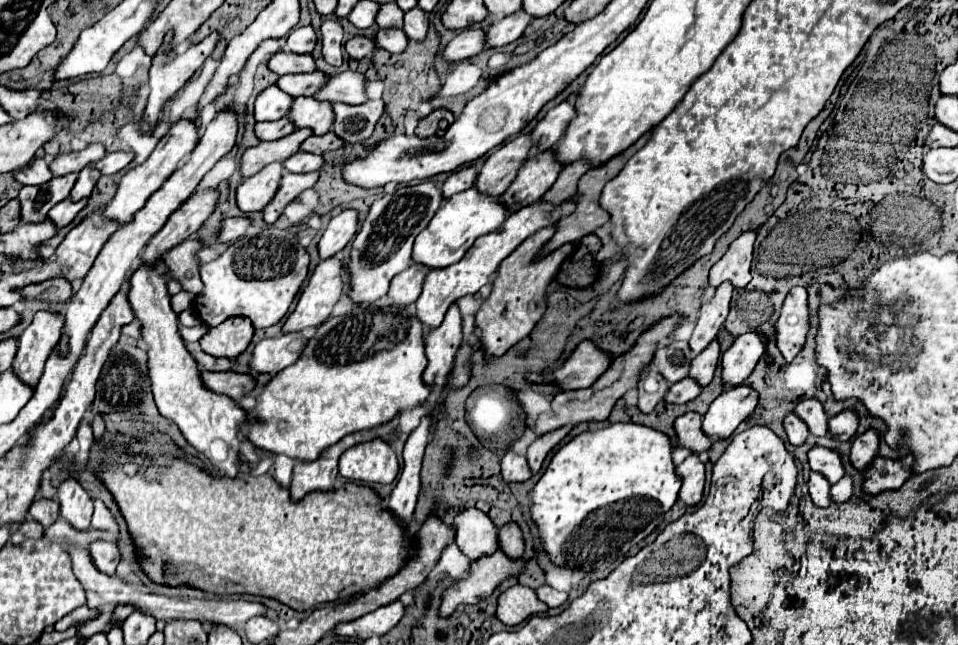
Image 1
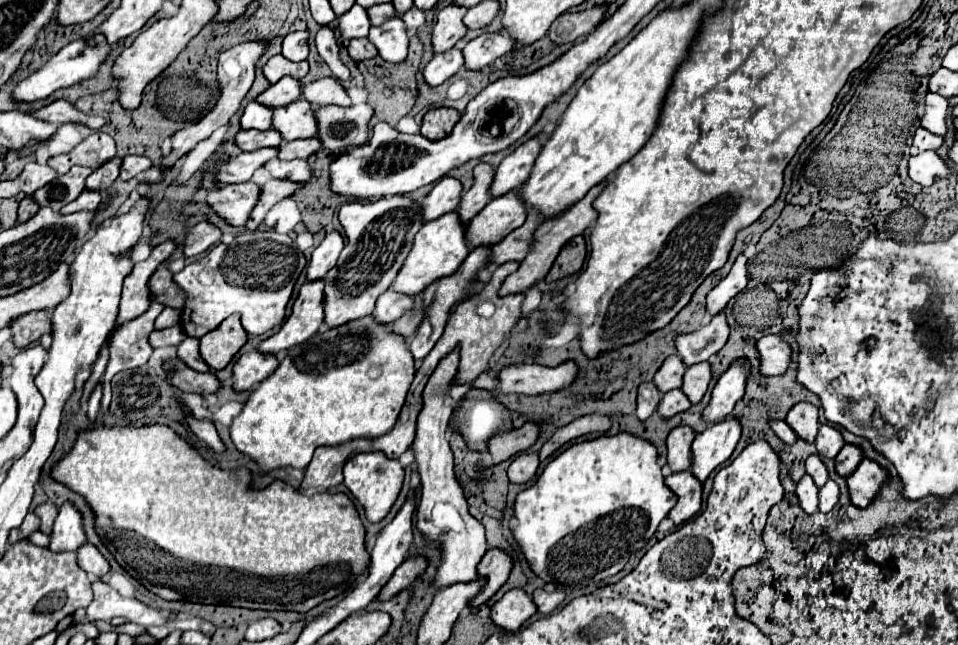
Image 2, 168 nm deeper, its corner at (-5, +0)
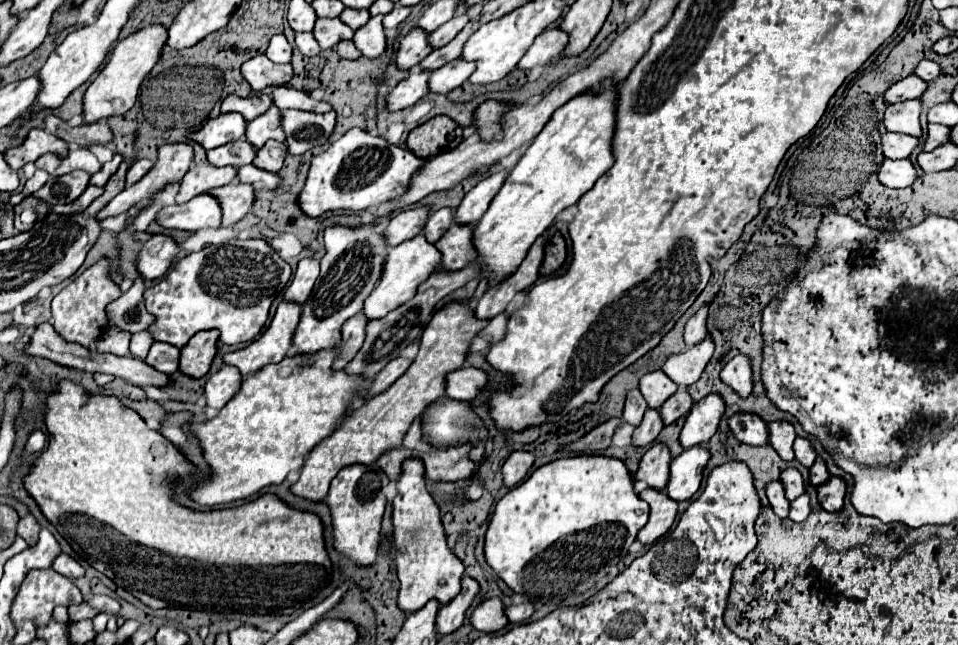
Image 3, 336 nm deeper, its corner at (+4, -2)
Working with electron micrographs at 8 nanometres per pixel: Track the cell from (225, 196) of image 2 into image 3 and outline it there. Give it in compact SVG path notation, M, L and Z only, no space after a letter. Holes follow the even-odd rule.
M199 194L185 204L171 204L157 212L155 220L165 228L201 230L221 226L221 204L211 194Z

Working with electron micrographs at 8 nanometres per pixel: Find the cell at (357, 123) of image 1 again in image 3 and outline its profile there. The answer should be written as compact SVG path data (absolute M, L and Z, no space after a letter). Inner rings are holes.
M283 110L283 130L287 134L289 154L305 154L315 146L323 146L329 142L333 134L337 114L325 112L305 112L305 110Z

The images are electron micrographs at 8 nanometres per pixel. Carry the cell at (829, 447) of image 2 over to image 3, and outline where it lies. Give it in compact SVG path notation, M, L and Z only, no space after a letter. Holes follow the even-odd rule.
M799 436L799 438L795 440L793 448L795 448L795 460L799 460L803 466L811 468L813 462L815 462L815 458L817 458L817 452L815 452L815 448L811 446L811 442L809 442L807 438L801 438L801 436Z

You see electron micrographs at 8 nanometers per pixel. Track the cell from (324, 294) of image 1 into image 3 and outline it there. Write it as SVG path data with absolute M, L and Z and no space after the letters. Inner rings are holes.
M281 300L265 334L259 340L253 340L241 350L229 352L223 356L225 364L237 366L243 376L261 370L265 364L279 362L285 358L287 350L293 344L293 332L297 328L297 320L301 318L301 304L293 304Z

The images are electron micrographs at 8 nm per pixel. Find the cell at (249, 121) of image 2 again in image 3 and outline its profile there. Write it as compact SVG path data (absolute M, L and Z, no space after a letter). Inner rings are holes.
M229 112L229 116L219 114L215 120L209 120L209 124L205 124L199 132L189 134L189 140L199 142L205 150L211 150L235 140L243 140L245 124L247 120L237 112Z

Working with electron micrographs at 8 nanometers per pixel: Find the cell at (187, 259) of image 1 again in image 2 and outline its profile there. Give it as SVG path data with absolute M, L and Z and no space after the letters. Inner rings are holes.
M160 264L156 272L150 276L148 290L152 302L182 310L182 294L178 294L178 288L172 282L172 272L166 268L166 264Z

